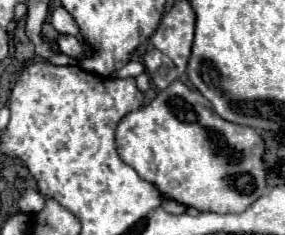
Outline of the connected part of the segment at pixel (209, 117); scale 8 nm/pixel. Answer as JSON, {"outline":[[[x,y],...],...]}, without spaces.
{"outline":[[[182,81],[170,83],[170,95],[160,93],[144,109],[128,113],[116,129],[116,145],[120,157],[132,165],[138,175],[154,183],[164,197],[176,199],[198,211],[216,213],[242,213],[250,203],[262,197],[268,189],[266,185],[266,165],[264,165],[264,141],[252,127],[236,125],[218,117],[210,101],[204,99],[196,89],[190,89]]]}

